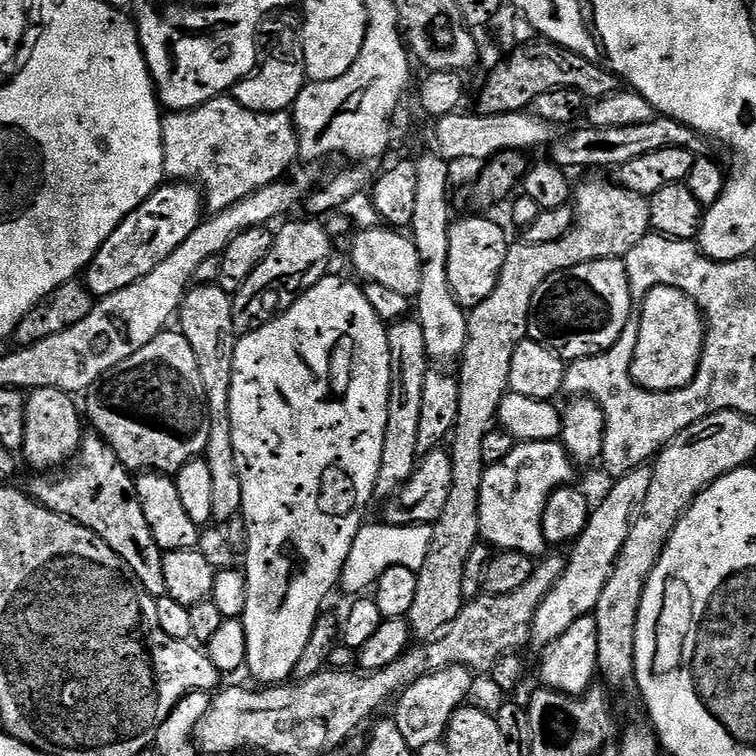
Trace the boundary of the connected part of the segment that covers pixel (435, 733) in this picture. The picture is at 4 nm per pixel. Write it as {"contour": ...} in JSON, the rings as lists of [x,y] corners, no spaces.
{"contour":[[[450,666],[418,678],[418,682],[408,685],[400,693],[395,701],[397,704],[394,719],[398,730],[402,730],[402,738],[406,738],[413,750],[428,748],[438,742],[440,744],[445,739],[452,716],[466,704],[469,699],[467,696],[472,692],[472,676],[473,669]]]}

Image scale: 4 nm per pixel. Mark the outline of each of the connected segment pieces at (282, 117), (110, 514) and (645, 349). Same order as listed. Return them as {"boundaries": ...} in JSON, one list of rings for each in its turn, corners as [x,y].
{"boundaries":[[[[231,95],[191,108],[188,112],[168,112],[162,119],[164,139],[164,174],[169,181],[194,184],[206,194],[206,208],[215,214],[242,202],[244,198],[275,184],[289,175],[288,167],[297,163],[300,155],[300,139],[296,122],[288,112],[255,112],[246,110]]],[[[97,434],[85,435],[81,439],[80,450],[74,457],[74,463],[64,474],[65,476],[61,480],[55,480],[52,477],[55,475],[52,474],[33,475],[36,477],[26,485],[28,495],[38,501],[43,508],[48,508],[59,516],[67,516],[75,524],[81,524],[90,531],[96,532],[98,538],[102,538],[102,542],[106,542],[106,546],[110,546],[110,550],[114,550],[114,554],[118,554],[118,558],[122,558],[122,562],[126,562],[126,566],[140,579],[140,584],[146,592],[157,598],[165,595],[164,553],[161,552],[158,542],[154,542],[154,534],[150,534],[150,525],[146,522],[146,514],[142,514],[142,502],[138,502],[136,476],[129,472],[126,465],[118,458],[118,454],[101,436]]],[[[658,286],[648,292],[639,311],[638,344],[631,362],[636,384],[651,392],[682,389],[696,377],[704,349],[706,322],[697,304],[676,287]]]]}

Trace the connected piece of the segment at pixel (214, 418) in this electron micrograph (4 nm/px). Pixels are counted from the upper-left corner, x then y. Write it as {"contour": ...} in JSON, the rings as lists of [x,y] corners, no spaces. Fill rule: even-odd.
{"contour":[[[202,284],[193,287],[185,295],[184,303],[180,305],[178,313],[178,331],[184,335],[186,342],[190,342],[190,350],[194,350],[194,358],[198,358],[198,366],[202,370],[202,386],[206,386],[208,395],[208,409],[210,410],[210,442],[206,446],[203,459],[207,460],[212,475],[214,493],[213,521],[217,525],[227,525],[227,520],[232,520],[241,515],[242,512],[242,482],[236,465],[236,454],[234,452],[234,434],[230,426],[230,386],[234,374],[234,350],[236,349],[237,335],[234,324],[234,306],[232,296],[224,293],[223,287],[216,284]]]}

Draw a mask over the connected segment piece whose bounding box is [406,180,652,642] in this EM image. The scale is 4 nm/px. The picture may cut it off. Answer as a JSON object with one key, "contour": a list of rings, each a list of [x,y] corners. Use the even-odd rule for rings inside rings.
{"contour":[[[588,180],[577,187],[574,192],[574,223],[562,238],[545,244],[513,243],[506,254],[506,262],[502,266],[502,274],[498,274],[498,282],[490,294],[478,306],[468,312],[468,341],[458,371],[460,394],[458,400],[458,422],[456,429],[450,433],[450,455],[454,466],[454,482],[450,486],[450,499],[443,507],[442,515],[431,525],[432,548],[428,552],[426,562],[416,573],[418,578],[418,598],[414,598],[414,606],[406,617],[412,625],[415,639],[420,642],[431,642],[448,628],[465,606],[464,571],[466,562],[481,539],[480,535],[480,491],[484,477],[485,463],[482,458],[482,441],[497,427],[502,398],[508,395],[510,389],[510,361],[514,358],[514,350],[522,341],[528,339],[528,323],[532,313],[534,294],[538,294],[538,286],[546,282],[554,274],[566,271],[567,268],[582,266],[591,260],[614,260],[628,255],[642,238],[649,235],[650,222],[649,197],[640,196],[628,188],[622,188],[604,180]]]}

